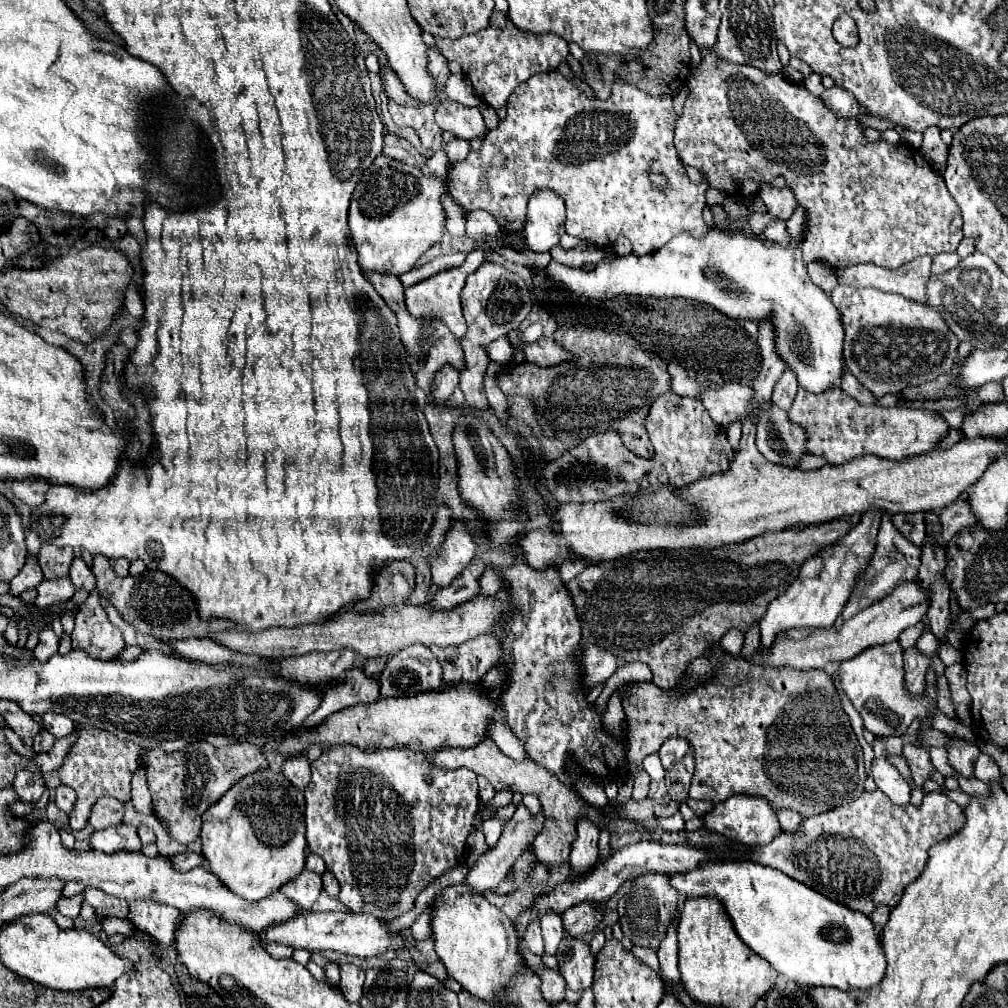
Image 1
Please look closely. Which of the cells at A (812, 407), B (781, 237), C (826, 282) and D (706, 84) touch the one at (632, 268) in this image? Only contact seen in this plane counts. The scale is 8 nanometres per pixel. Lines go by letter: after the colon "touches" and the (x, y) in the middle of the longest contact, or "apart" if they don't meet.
A: touches (819, 392)
B: touches (776, 241)
C: touches (813, 281)
D: touches (802, 255)

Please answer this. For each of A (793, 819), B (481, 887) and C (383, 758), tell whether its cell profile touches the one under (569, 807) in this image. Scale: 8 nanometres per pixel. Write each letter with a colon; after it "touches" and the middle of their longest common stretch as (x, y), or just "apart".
A: apart
B: touches (540, 829)
C: touches (450, 769)

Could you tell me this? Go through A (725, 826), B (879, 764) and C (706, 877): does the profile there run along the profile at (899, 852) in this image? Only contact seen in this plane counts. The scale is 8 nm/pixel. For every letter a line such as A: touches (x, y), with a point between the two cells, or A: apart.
A: touches (766, 843)
B: touches (890, 799)
C: touches (809, 887)

